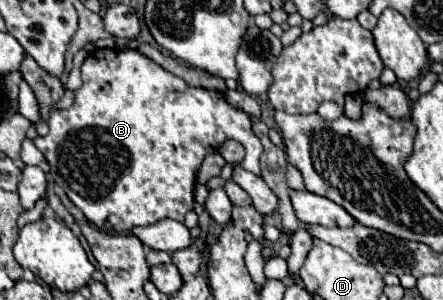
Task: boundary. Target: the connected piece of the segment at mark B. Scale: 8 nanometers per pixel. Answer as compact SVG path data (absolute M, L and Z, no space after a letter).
M93 50L87 60L81 66L81 78L83 84L81 88L75 92L75 102L65 108L65 110L55 110L51 112L47 124L49 124L49 134L47 136L37 136L33 140L33 144L45 154L49 166L51 166L51 176L55 180L55 184L59 184L65 194L71 198L71 202L85 214L85 218L89 222L93 222L99 230L105 232L129 232L133 226L151 226L163 218L173 218L177 222L183 222L185 214L189 210L193 210L193 190L195 190L195 180L197 180L197 170L203 162L203 158L211 152L215 152L227 138L233 138L237 142L241 142L245 146L245 160L243 160L242 167L257 176L261 176L261 168L259 168L259 156L263 152L263 146L259 142L259 138L253 134L251 130L251 120L243 110L233 108L225 96L221 92L215 90L205 90L205 88L191 88L187 86L181 78L177 78L175 74L163 70L161 66L153 64L149 58L145 58L141 52L137 50Z

